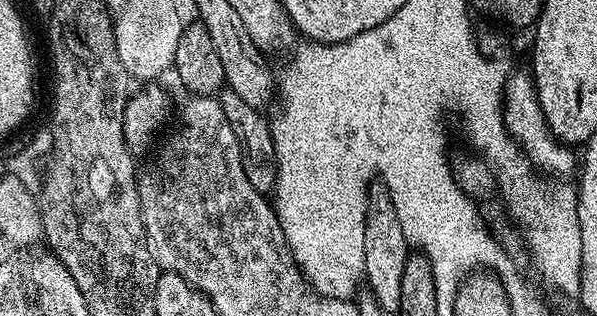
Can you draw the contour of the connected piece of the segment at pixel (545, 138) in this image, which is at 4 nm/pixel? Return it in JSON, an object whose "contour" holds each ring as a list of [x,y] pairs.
{"contour":[[[523,71],[508,74],[507,83],[503,86],[504,125],[508,133],[515,139],[528,161],[544,176],[571,175],[577,171],[577,155],[566,143],[560,143],[545,121],[545,113],[541,113],[539,98],[535,92],[535,80]]]}

